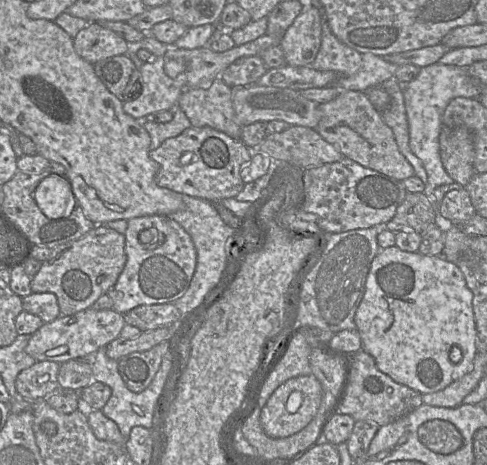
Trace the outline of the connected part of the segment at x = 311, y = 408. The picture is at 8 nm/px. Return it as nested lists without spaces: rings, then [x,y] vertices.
[[[314,374],[288,379],[270,396],[261,410],[260,423],[264,432],[272,438],[285,438],[304,429],[317,414],[323,399],[323,389]]]

